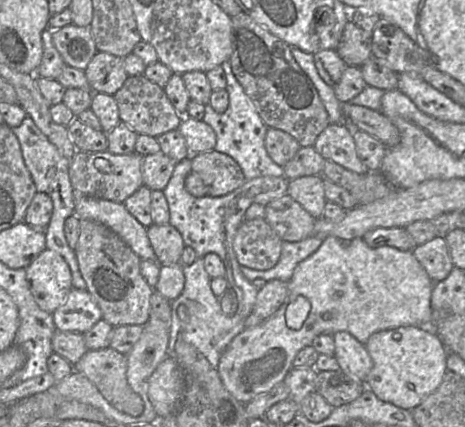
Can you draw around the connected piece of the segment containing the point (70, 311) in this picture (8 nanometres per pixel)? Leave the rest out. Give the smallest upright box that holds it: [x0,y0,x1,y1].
[52,288,102,334]

